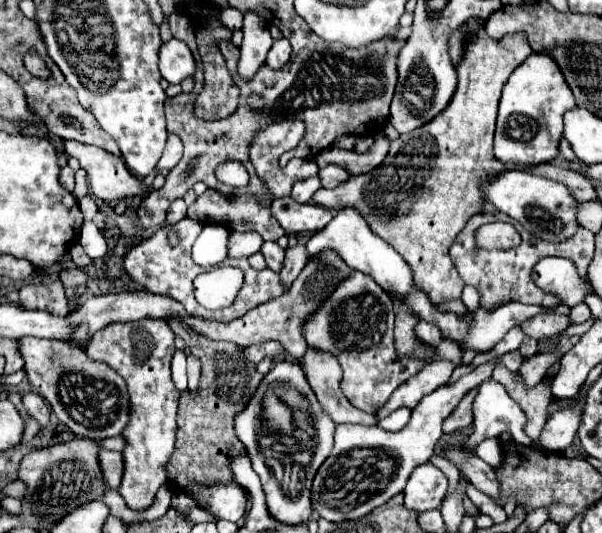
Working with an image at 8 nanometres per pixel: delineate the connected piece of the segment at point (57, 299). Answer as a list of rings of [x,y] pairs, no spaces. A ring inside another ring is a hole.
[[[59,281],[51,285],[25,285],[21,287],[19,297],[25,309],[45,309],[47,313],[55,313],[55,317],[65,317],[69,313],[65,289]]]

